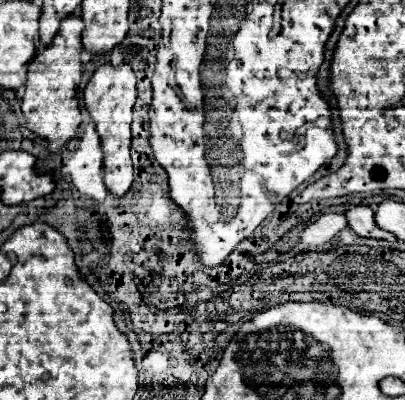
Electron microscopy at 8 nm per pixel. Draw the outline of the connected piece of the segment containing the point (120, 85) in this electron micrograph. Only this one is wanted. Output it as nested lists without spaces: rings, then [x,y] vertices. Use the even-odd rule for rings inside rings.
[[[128,64],[100,66],[84,88],[84,106],[96,124],[96,132],[100,136],[102,152],[104,152],[104,184],[110,194],[124,196],[130,190],[134,180],[132,160],[130,160],[130,122],[132,108],[136,102],[136,76]]]

